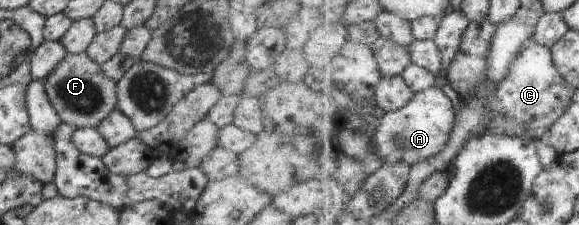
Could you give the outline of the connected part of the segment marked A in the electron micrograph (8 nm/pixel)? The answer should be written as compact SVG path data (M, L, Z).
M441 85L419 92L411 104L398 111L384 114L381 126L376 132L375 144L383 160L389 163L408 162L411 166L423 164L441 156L447 148L451 148L458 116L455 114L453 100L443 92Z

